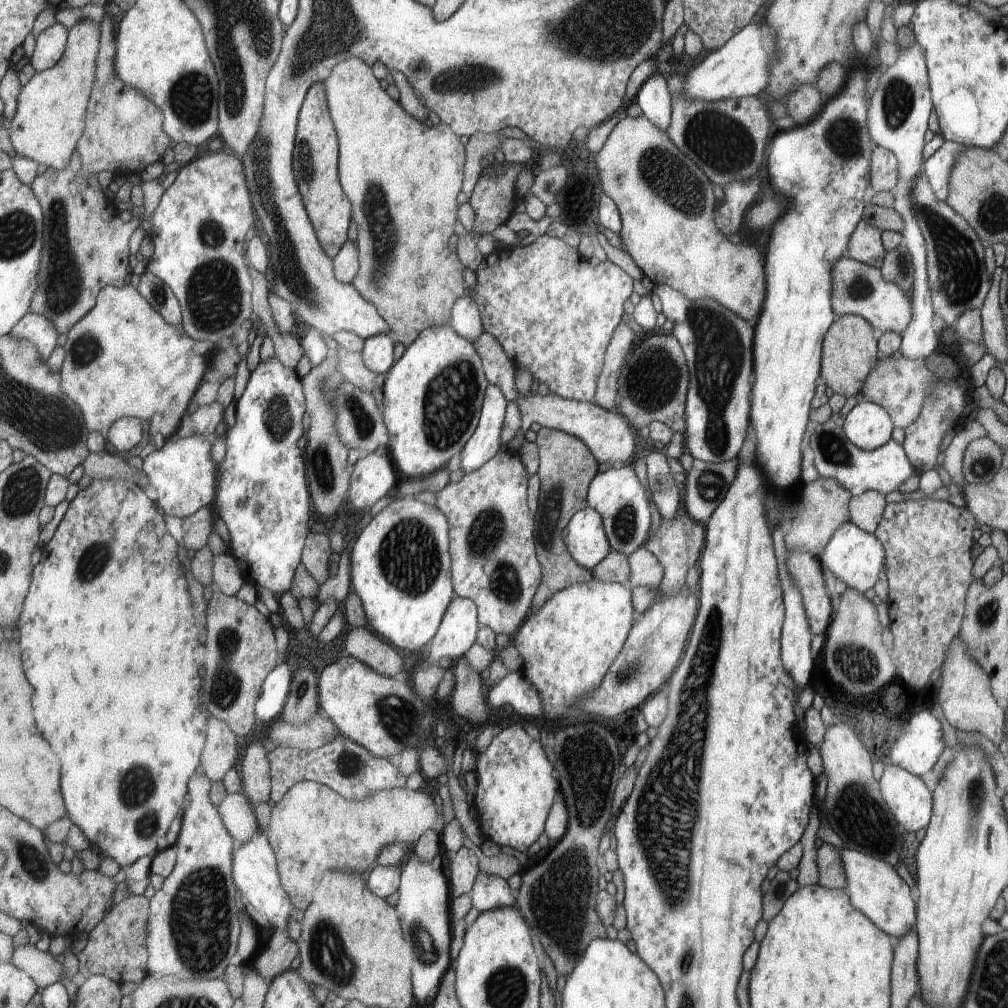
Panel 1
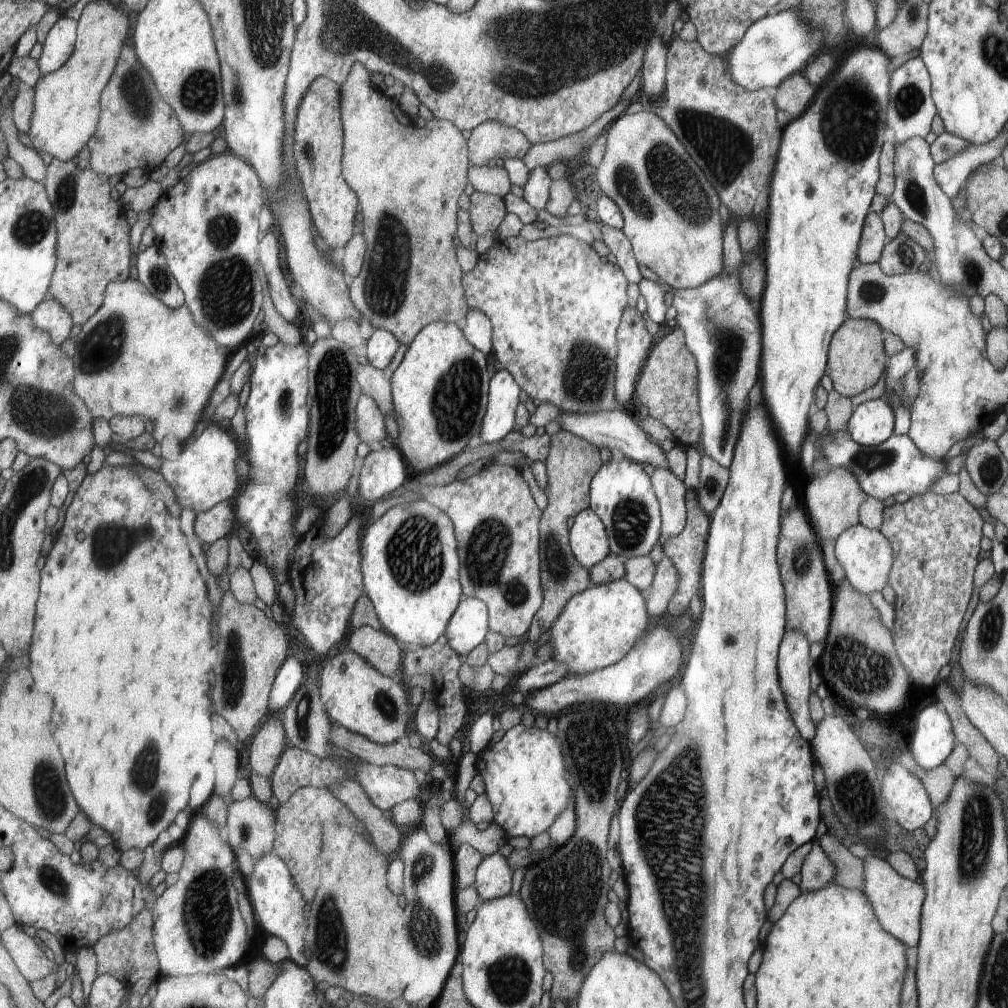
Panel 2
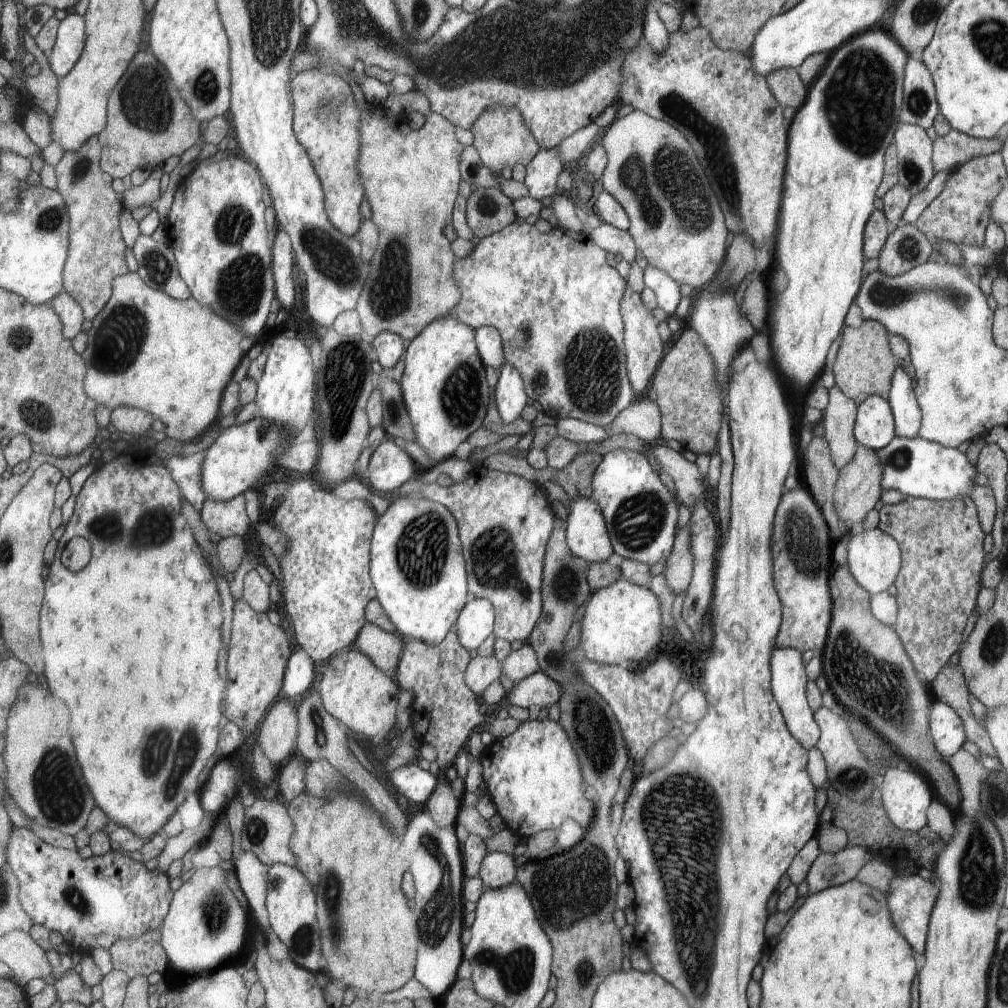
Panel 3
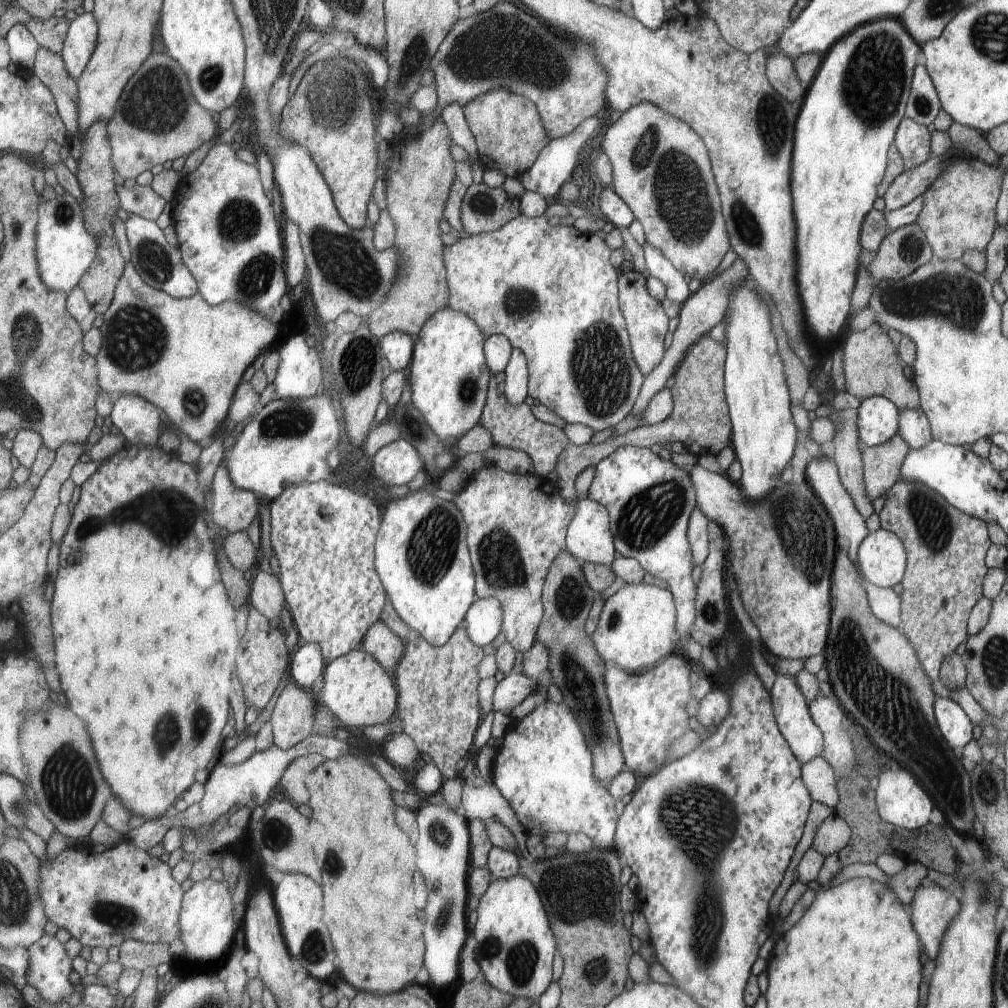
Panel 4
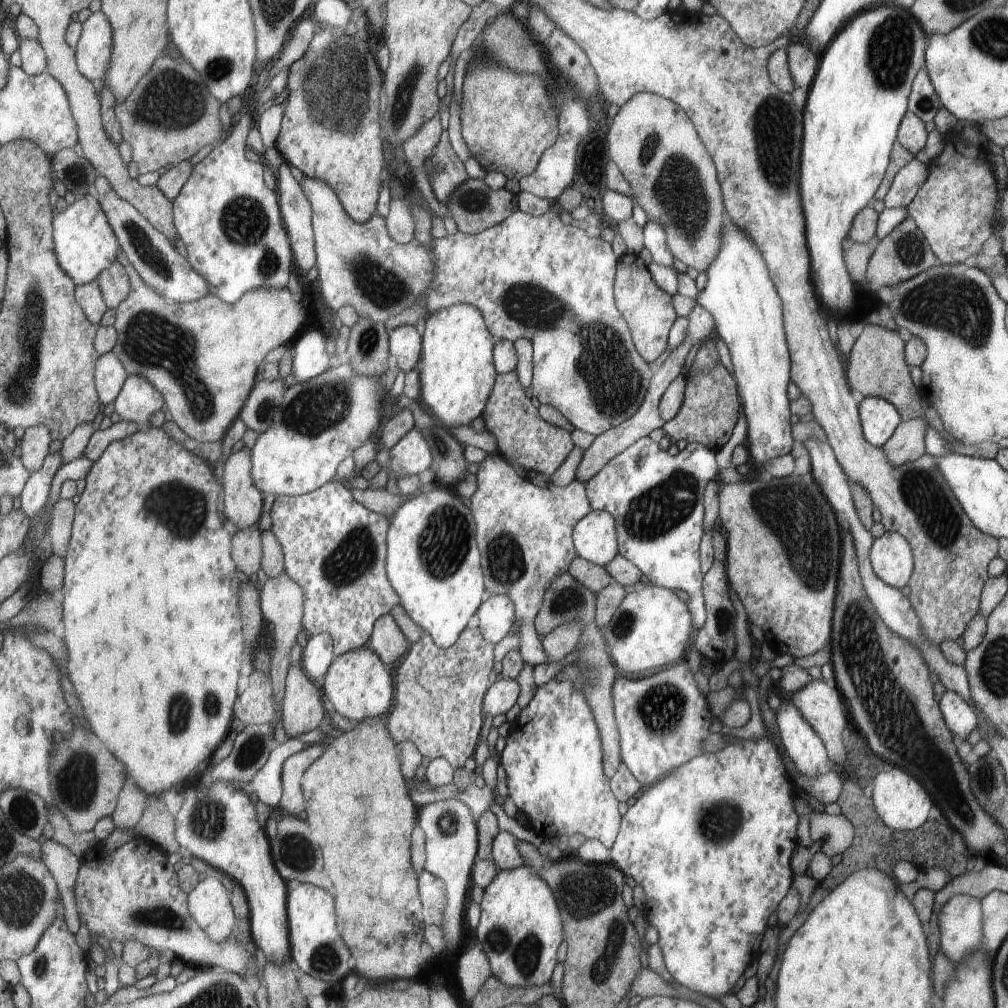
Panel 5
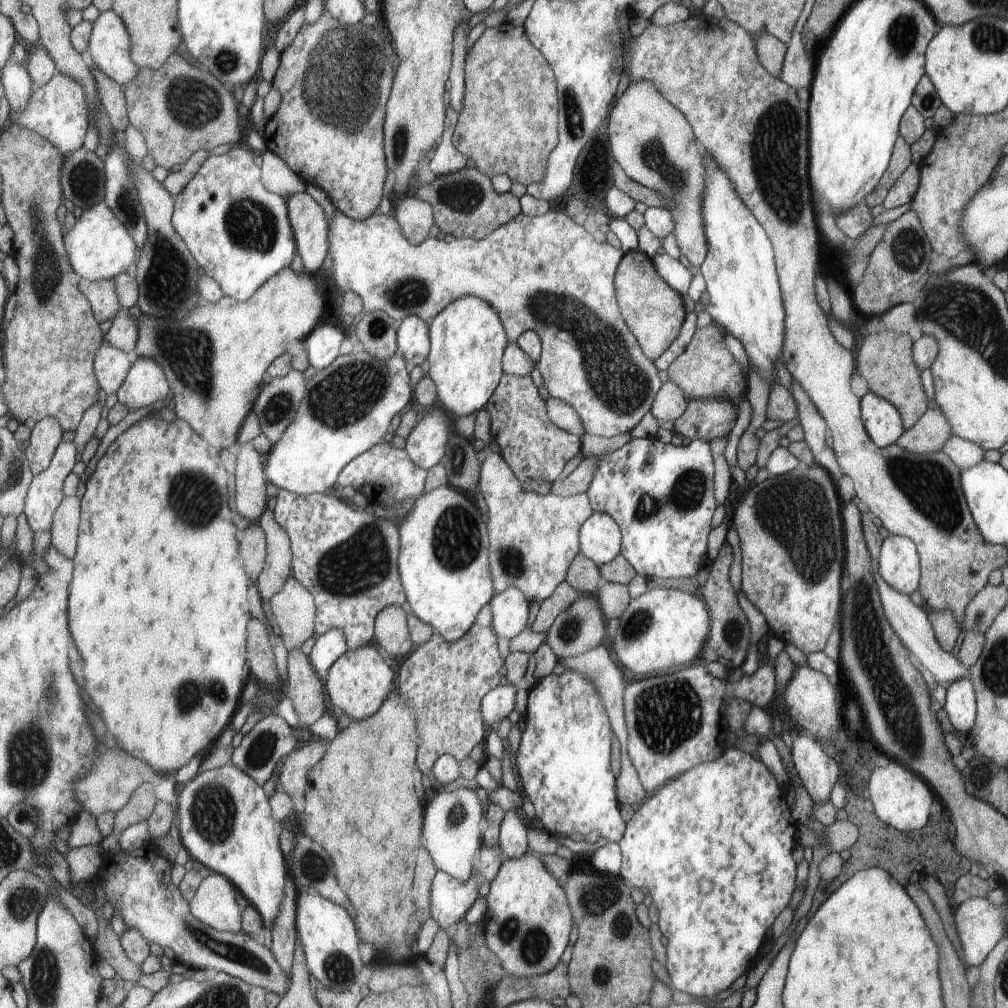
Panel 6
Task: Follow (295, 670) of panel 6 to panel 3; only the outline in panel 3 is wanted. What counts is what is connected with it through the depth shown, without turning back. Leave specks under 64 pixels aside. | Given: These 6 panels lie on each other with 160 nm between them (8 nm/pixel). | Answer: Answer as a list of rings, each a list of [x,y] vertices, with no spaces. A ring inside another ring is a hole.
[[[277,699],[265,713],[261,726],[258,726],[257,743],[276,768],[296,750],[297,719],[295,706],[291,708],[289,700]]]

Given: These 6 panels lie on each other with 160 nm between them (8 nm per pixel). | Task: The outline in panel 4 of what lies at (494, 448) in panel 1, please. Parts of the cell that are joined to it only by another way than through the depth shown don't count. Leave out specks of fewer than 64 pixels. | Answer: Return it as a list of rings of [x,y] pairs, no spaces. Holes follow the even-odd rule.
[[[512,347],[508,364],[502,373],[505,378],[506,399],[512,405],[519,404],[528,395],[528,368],[524,352],[521,352],[521,349]]]

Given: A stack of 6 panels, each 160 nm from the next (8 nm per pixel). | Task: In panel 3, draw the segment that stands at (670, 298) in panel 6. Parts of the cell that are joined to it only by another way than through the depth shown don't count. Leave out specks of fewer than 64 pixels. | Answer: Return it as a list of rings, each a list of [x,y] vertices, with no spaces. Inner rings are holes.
[[[630,286],[625,287],[625,292],[621,297],[621,314],[625,314],[624,350],[629,350],[628,378],[634,394],[638,398],[648,388],[653,370],[663,356],[663,342],[659,340],[659,334],[657,334],[657,324],[659,322],[653,318],[651,310],[641,302],[640,293],[634,291]]]

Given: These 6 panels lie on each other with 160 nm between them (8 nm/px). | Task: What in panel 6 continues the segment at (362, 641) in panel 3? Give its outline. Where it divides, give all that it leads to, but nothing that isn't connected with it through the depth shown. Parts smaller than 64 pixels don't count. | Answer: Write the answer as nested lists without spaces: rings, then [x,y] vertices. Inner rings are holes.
[[[387,605],[380,610],[375,618],[375,644],[391,654],[405,656],[411,652],[414,644],[411,642],[407,628],[406,612],[403,607]]]

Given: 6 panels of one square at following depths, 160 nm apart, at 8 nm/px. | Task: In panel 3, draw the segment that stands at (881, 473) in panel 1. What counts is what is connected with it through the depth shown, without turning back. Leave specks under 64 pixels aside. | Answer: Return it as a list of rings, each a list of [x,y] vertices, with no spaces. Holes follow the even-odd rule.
[[[894,436],[887,445],[875,452],[882,464],[882,490],[892,488],[903,496],[948,501],[955,497],[969,497],[975,486],[973,477],[977,474],[976,468],[957,447],[946,447],[917,436],[912,439]]]

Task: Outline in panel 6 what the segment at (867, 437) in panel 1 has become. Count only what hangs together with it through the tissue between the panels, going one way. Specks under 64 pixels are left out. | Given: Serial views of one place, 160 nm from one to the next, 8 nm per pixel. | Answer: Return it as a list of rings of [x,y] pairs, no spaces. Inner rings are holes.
[[[871,391],[861,397],[860,417],[869,438],[878,447],[892,445],[904,433],[903,419],[896,407]]]

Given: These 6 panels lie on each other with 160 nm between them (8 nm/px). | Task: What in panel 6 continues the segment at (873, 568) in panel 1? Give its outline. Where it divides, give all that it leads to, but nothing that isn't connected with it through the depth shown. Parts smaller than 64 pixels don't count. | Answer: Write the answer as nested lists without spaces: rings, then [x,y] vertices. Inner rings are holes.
[[[888,535],[880,544],[877,572],[897,592],[911,594],[920,580],[916,543],[903,535]]]

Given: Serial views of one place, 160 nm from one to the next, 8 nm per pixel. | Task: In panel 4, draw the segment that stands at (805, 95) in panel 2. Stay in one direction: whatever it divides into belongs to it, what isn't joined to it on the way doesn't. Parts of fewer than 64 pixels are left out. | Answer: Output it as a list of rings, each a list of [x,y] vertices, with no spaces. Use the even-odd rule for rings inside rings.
[[[771,54],[767,58],[766,74],[768,82],[789,102],[805,93],[797,78],[792,60],[786,54]]]

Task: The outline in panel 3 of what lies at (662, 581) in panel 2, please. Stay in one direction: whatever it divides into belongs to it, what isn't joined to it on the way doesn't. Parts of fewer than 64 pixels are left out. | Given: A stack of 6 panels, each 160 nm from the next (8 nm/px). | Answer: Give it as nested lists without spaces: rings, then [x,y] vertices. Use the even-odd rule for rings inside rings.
[[[683,525],[675,533],[672,551],[664,566],[663,575],[675,596],[687,588],[692,575],[689,525]]]

